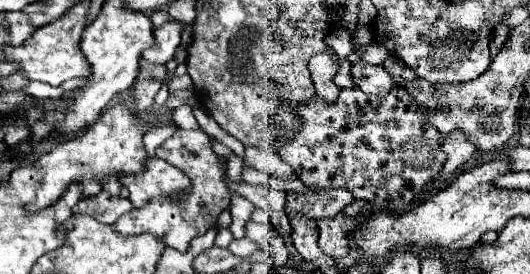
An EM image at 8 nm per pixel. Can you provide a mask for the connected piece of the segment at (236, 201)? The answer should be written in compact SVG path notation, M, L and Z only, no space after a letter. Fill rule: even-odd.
M231 192L230 213L232 217L229 230L233 234L233 238L243 238L245 236L245 222L247 222L255 206L245 198L241 198L235 192Z

